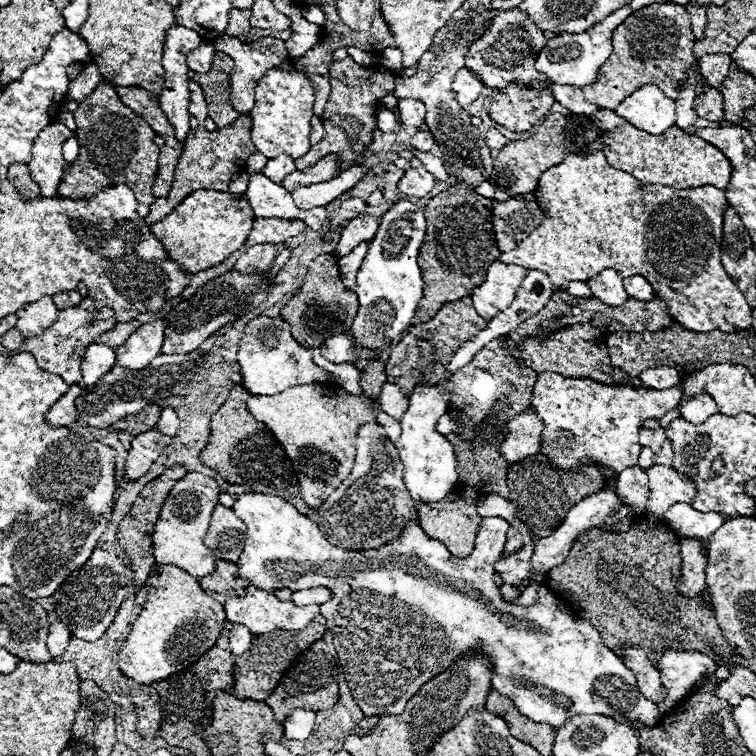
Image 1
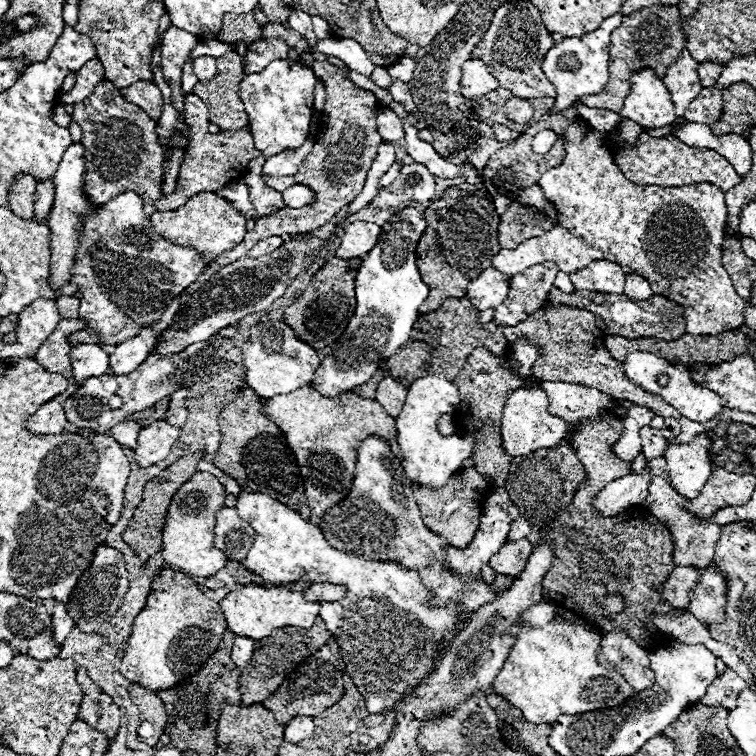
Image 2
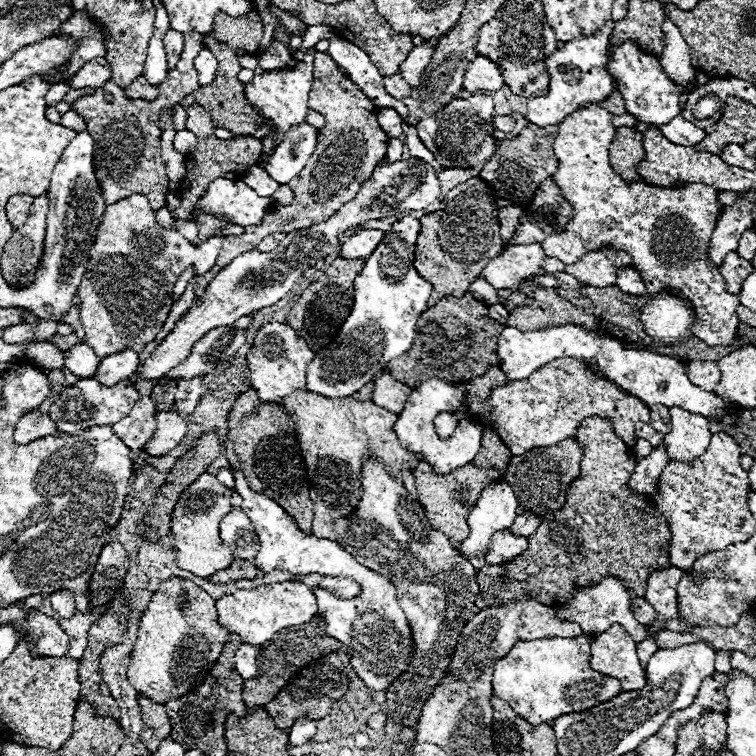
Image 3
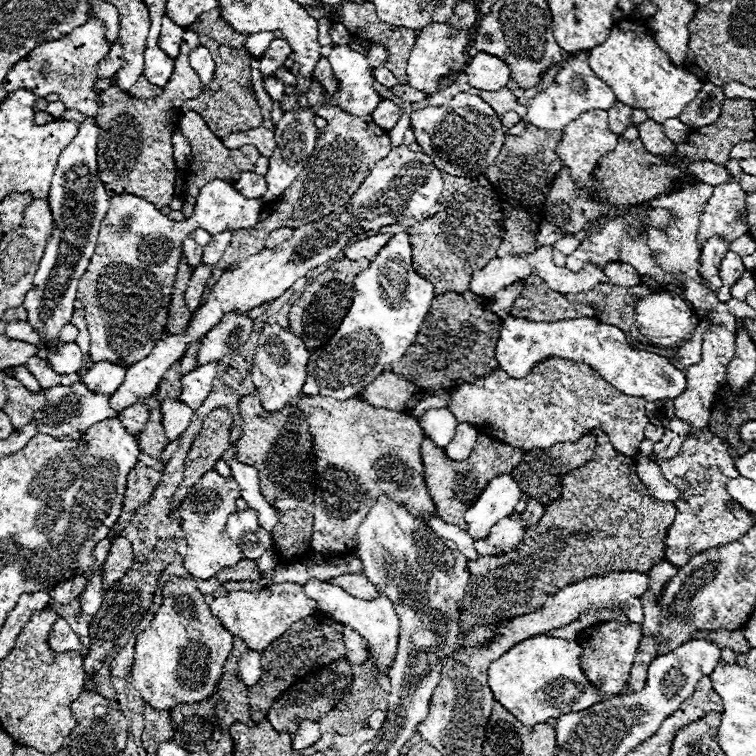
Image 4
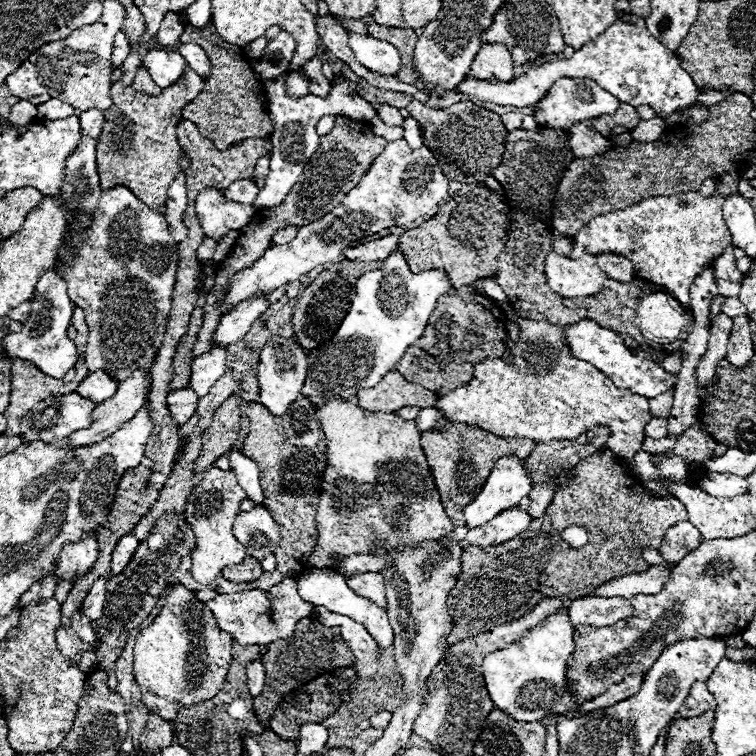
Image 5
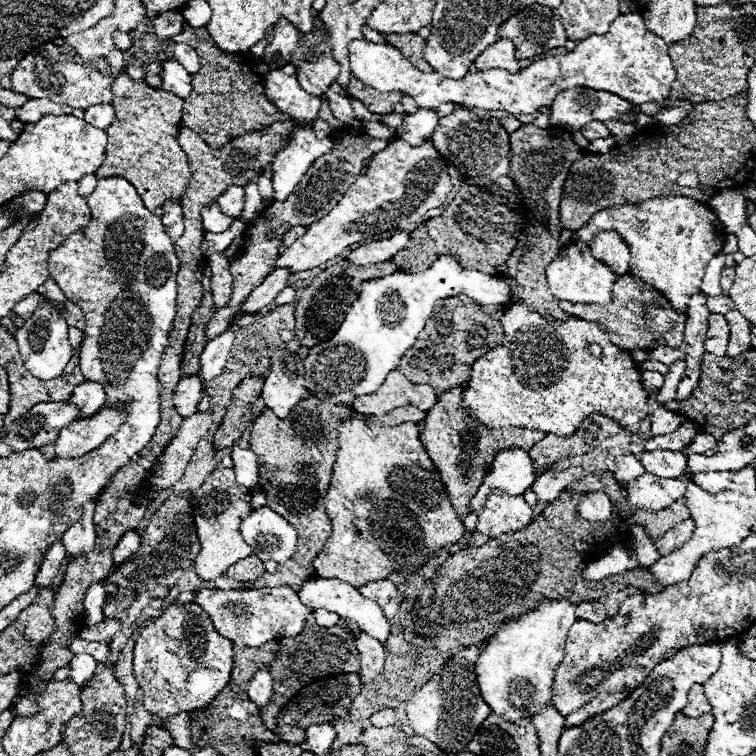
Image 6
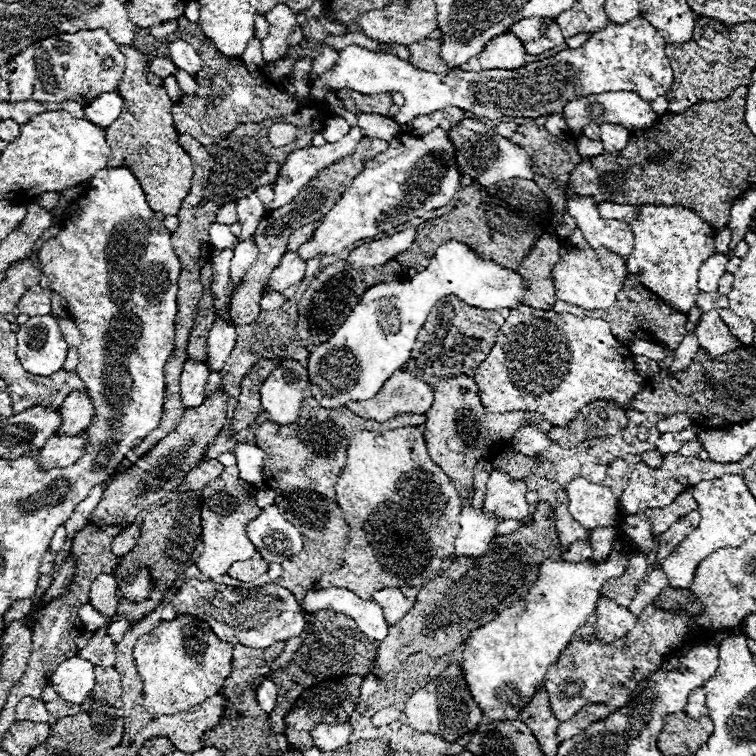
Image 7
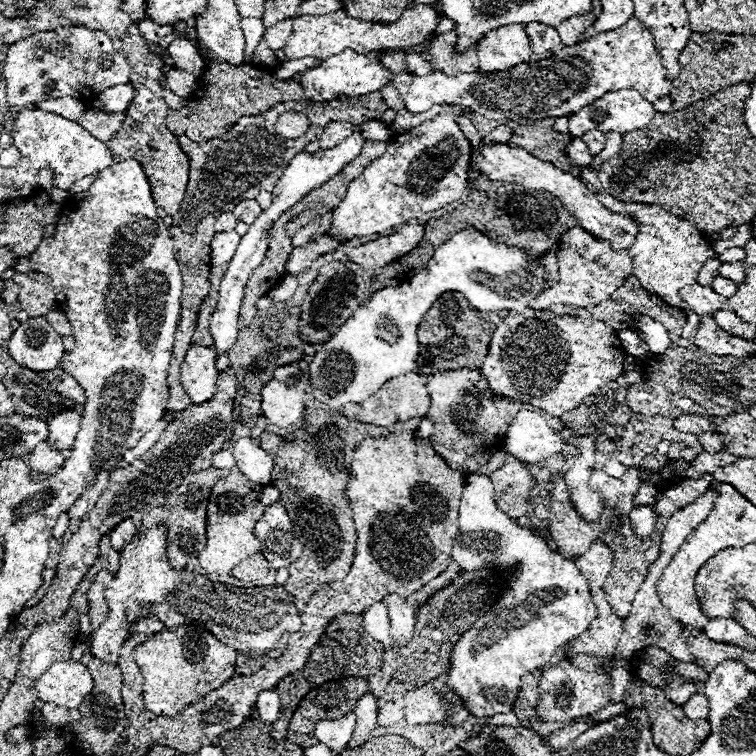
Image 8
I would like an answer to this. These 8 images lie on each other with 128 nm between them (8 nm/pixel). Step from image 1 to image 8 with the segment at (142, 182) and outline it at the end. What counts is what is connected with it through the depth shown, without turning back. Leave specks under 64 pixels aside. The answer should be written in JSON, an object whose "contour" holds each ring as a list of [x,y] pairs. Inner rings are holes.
{"contour":[[[124,38],[124,48],[120,50],[130,66],[134,68],[134,72],[130,74],[130,82],[134,84],[134,98],[130,102],[130,106],[126,108],[126,118],[122,122],[122,128],[106,142],[106,146],[110,146],[114,160],[126,160],[126,158],[136,158],[148,180],[152,186],[152,196],[154,202],[170,216],[174,216],[180,210],[180,202],[184,198],[186,192],[186,184],[188,184],[188,156],[182,152],[182,148],[178,146],[176,136],[166,128],[166,114],[168,114],[168,106],[162,98],[162,86],[156,78],[162,78],[164,70],[164,62],[158,68],[158,54],[152,54],[148,50],[146,44],[142,44],[142,38]]]}

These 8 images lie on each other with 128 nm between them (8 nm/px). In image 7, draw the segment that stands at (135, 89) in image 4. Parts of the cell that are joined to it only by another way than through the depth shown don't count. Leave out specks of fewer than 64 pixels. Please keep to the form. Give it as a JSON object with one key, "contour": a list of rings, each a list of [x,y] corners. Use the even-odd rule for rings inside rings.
{"contour":[[[158,58],[158,60],[154,60],[152,64],[150,64],[150,72],[154,72],[156,76],[160,76],[160,78],[166,78],[166,76],[172,76],[172,74],[176,74],[176,66],[174,66],[174,62],[170,60],[170,58]]]}

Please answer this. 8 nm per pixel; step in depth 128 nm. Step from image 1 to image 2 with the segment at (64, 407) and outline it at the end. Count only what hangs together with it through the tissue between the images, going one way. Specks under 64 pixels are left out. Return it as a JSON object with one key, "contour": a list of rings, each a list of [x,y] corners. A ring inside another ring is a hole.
{"contour":[[[74,378],[68,380],[68,388],[58,394],[58,398],[52,398],[50,402],[46,402],[44,406],[40,406],[28,420],[26,420],[26,430],[30,430],[30,434],[62,434],[66,428],[66,416],[62,410],[62,404],[66,398],[70,398],[70,394],[74,394],[74,390],[78,390],[78,382]]]}

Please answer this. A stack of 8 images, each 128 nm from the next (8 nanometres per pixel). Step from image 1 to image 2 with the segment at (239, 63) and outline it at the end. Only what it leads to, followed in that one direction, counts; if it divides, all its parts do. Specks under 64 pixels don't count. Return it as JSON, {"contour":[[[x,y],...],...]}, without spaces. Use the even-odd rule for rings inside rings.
{"contour":[[[262,38],[260,42],[254,42],[252,46],[248,46],[244,56],[246,74],[264,70],[272,60],[286,60],[288,52],[288,44],[278,38]]]}

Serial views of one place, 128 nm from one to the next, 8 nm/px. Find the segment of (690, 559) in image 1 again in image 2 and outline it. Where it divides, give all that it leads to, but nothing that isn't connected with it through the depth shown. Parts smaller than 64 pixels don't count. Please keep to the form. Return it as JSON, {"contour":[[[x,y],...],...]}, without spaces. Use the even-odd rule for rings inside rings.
{"contour":[[[678,566],[672,570],[670,578],[666,578],[662,586],[662,600],[674,608],[686,608],[688,606],[688,592],[696,586],[700,572],[692,566]]]}

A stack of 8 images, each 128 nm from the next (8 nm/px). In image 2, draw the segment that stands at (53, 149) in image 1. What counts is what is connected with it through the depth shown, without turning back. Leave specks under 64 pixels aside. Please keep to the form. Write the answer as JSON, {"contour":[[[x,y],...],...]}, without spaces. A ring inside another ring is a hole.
{"contour":[[[52,180],[40,182],[36,186],[36,196],[34,196],[34,218],[38,218],[40,222],[48,220],[52,204],[54,204],[54,184],[52,184]]]}

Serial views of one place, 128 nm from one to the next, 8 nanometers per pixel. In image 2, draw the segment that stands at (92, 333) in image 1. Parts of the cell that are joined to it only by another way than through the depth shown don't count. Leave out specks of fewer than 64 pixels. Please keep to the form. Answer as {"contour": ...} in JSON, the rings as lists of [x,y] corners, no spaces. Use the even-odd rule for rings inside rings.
{"contour":[[[60,320],[58,322],[58,328],[46,338],[46,342],[38,348],[34,360],[40,364],[40,366],[46,366],[46,370],[50,372],[56,372],[56,374],[62,374],[66,378],[72,376],[72,364],[70,364],[70,352],[72,352],[72,346],[68,344],[68,336],[72,332],[78,332],[78,330],[84,330],[84,320]]]}

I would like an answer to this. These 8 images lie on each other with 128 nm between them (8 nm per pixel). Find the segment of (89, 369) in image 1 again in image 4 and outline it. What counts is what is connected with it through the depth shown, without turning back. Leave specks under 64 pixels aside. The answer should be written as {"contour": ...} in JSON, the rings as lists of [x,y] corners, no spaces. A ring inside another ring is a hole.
{"contour":[[[84,116],[84,122],[78,126],[76,138],[62,150],[58,158],[58,168],[54,172],[48,196],[56,228],[46,244],[40,268],[34,276],[34,286],[24,298],[24,308],[28,310],[28,324],[38,332],[42,340],[40,348],[48,352],[44,360],[56,374],[72,374],[82,368],[82,352],[78,344],[54,346],[54,340],[58,340],[60,330],[72,318],[78,280],[88,268],[88,262],[94,254],[100,222],[108,212],[110,196],[106,194],[104,184],[98,176],[96,142],[98,142],[98,124],[94,122],[92,116]]]}

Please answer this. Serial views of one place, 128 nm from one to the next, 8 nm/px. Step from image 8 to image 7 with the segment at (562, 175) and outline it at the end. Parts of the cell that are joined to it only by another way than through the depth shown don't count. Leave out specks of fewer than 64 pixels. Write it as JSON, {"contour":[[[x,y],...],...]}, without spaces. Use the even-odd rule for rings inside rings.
{"contour":[[[464,118],[460,126],[450,126],[450,138],[456,146],[458,170],[462,174],[472,176],[482,186],[490,186],[496,184],[498,180],[510,180],[510,178],[526,178],[526,180],[536,178],[530,156],[520,146],[512,144],[508,138],[494,134],[494,130],[488,124],[482,124],[480,120]],[[564,192],[564,196],[566,196],[564,208],[576,220],[586,242],[592,248],[604,246],[610,252],[620,254],[626,260],[628,254],[632,252],[632,242],[634,242],[634,234],[632,234],[630,226],[622,220],[602,218],[598,214],[598,204],[594,198],[588,198],[588,196],[568,198],[566,192]]]}

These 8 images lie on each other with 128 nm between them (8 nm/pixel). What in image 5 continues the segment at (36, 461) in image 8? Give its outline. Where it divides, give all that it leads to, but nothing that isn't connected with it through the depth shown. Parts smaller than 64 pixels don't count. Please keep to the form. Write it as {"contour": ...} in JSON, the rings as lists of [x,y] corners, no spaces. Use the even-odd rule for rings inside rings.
{"contour":[[[136,370],[130,378],[120,382],[116,394],[94,408],[90,428],[76,430],[68,436],[68,448],[82,448],[94,442],[102,442],[106,436],[114,434],[124,422],[132,420],[134,414],[142,408],[148,386],[148,374]]]}

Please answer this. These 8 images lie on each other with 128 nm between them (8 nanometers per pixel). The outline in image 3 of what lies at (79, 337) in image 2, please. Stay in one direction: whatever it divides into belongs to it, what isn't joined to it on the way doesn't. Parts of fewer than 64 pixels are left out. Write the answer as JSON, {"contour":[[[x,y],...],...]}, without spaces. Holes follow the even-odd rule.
{"contour":[[[54,334],[54,338],[48,338],[48,340],[52,340],[62,352],[70,350],[74,344],[80,344],[80,340],[78,340],[74,334],[68,334],[68,336],[58,336],[58,334]]]}

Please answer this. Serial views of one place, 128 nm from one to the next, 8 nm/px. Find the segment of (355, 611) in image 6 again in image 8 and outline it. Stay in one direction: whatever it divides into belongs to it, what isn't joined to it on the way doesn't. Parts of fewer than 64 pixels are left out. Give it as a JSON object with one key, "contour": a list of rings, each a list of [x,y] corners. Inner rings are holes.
{"contour":[[[374,602],[368,610],[362,614],[364,630],[378,642],[384,642],[388,638],[390,620],[388,620],[388,606],[384,602]]]}

